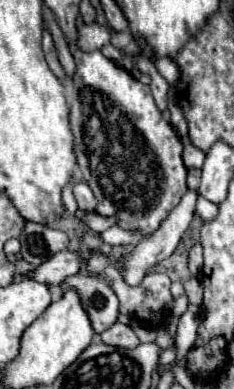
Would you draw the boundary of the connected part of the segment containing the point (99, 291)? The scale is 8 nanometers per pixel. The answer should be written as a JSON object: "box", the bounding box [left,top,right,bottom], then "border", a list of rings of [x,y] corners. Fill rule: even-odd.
{"box":[61,274,119,334],"border":[[[75,274],[71,276],[71,280],[65,280],[61,284],[61,294],[71,288],[79,292],[83,310],[89,314],[91,326],[97,334],[105,332],[107,328],[111,328],[111,324],[117,322],[119,300],[105,280],[99,280],[99,276],[91,274]]]}

